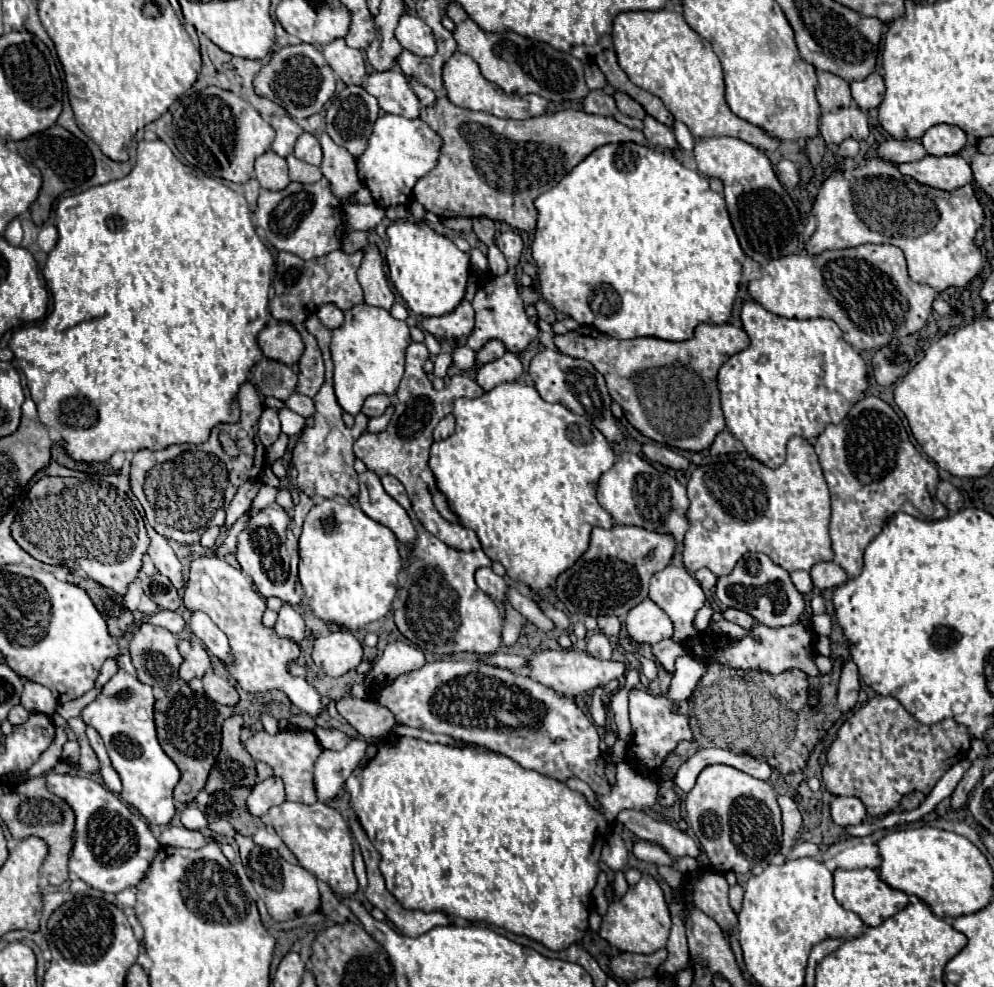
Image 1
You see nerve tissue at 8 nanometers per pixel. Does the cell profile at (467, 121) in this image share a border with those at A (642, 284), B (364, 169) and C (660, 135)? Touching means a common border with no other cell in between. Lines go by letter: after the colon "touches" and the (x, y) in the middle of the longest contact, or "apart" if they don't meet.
A: touches (577, 165)
B: touches (438, 153)
C: touches (646, 138)

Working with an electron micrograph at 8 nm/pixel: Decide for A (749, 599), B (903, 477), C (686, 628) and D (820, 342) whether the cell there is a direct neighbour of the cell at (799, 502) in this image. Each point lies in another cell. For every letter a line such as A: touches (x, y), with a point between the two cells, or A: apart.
A: touches (757, 551)
B: touches (830, 500)
C: touches (687, 569)
D: touches (785, 456)

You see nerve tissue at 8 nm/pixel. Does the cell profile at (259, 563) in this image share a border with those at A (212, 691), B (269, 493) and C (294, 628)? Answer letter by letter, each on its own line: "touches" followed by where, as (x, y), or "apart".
A: apart
B: touches (261, 509)
C: touches (291, 605)

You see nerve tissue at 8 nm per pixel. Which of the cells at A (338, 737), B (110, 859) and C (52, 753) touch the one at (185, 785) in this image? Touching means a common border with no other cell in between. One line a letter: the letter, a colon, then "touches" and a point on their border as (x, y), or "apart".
A: apart
B: apart
C: apart

